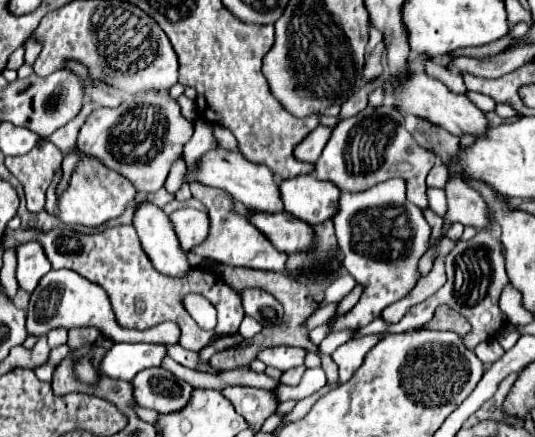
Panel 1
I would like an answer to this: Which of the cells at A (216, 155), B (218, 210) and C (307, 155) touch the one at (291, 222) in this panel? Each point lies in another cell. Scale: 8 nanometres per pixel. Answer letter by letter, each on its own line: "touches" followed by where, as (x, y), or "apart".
A: touches (265, 211)
B: touches (265, 236)
C: apart

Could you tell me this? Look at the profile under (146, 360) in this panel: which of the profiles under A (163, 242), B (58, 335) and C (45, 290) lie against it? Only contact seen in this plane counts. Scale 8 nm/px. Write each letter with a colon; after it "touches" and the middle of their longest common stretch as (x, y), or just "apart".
A: apart
B: apart
C: touches (140, 342)

